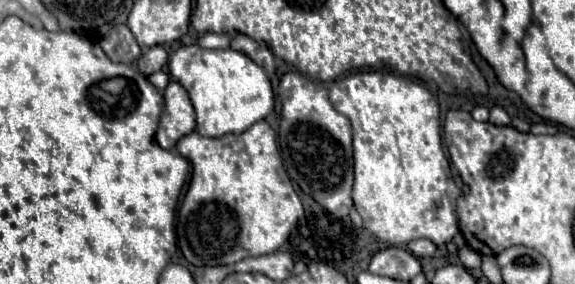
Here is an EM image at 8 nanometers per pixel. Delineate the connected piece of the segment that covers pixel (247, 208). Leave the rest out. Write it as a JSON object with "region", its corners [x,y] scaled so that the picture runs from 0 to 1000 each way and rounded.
{"region":[[[461,423],[440,437],[419,472],[391,472],[381,486],[363,486],[332,465],[308,500],[308,528],[318,556],[336,577],[332,648],[308,768],[308,852],[318,901],[336,937],[405,930],[433,901],[471,894],[503,838],[506,803],[517,789],[520,739],[527,725],[492,592],[478,465]]]}

